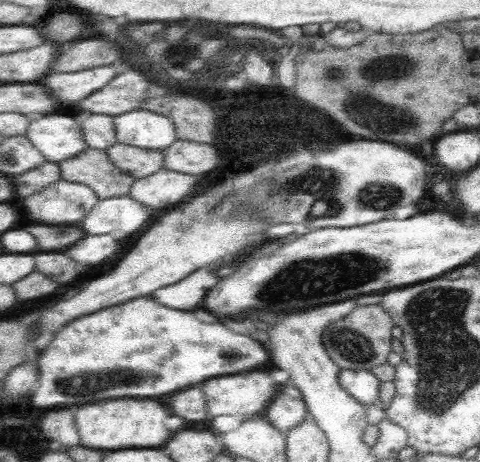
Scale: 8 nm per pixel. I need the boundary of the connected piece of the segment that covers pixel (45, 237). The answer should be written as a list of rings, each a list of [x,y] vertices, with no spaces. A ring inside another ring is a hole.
[[[33,224],[25,228],[29,234],[35,236],[35,250],[37,252],[49,252],[49,250],[63,250],[71,246],[73,242],[81,240],[84,236],[79,230],[79,226],[43,226],[43,224]]]

